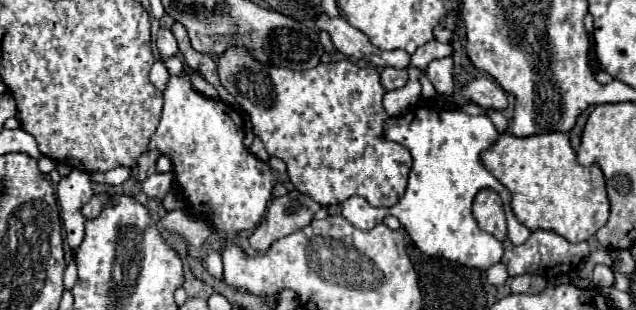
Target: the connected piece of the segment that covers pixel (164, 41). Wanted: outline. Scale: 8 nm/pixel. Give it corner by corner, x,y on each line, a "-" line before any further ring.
160,28
158,36
156,36
156,48
160,52
162,58
170,58
170,56
176,56
178,54
178,46
176,46
176,38
170,30
166,28

